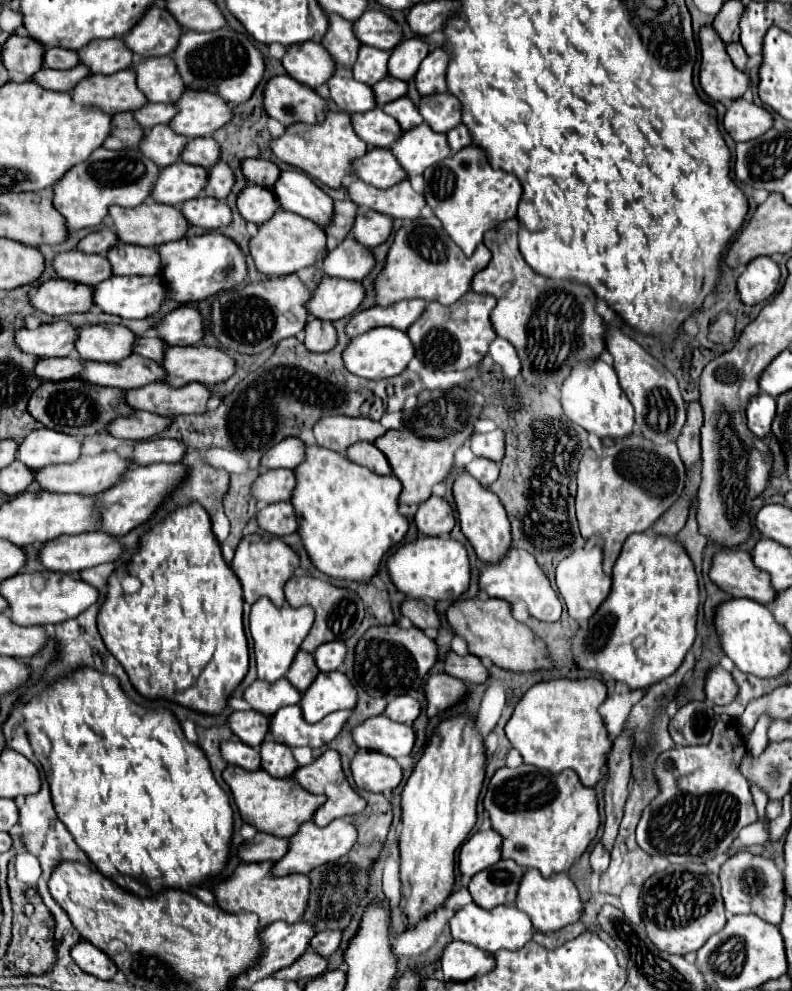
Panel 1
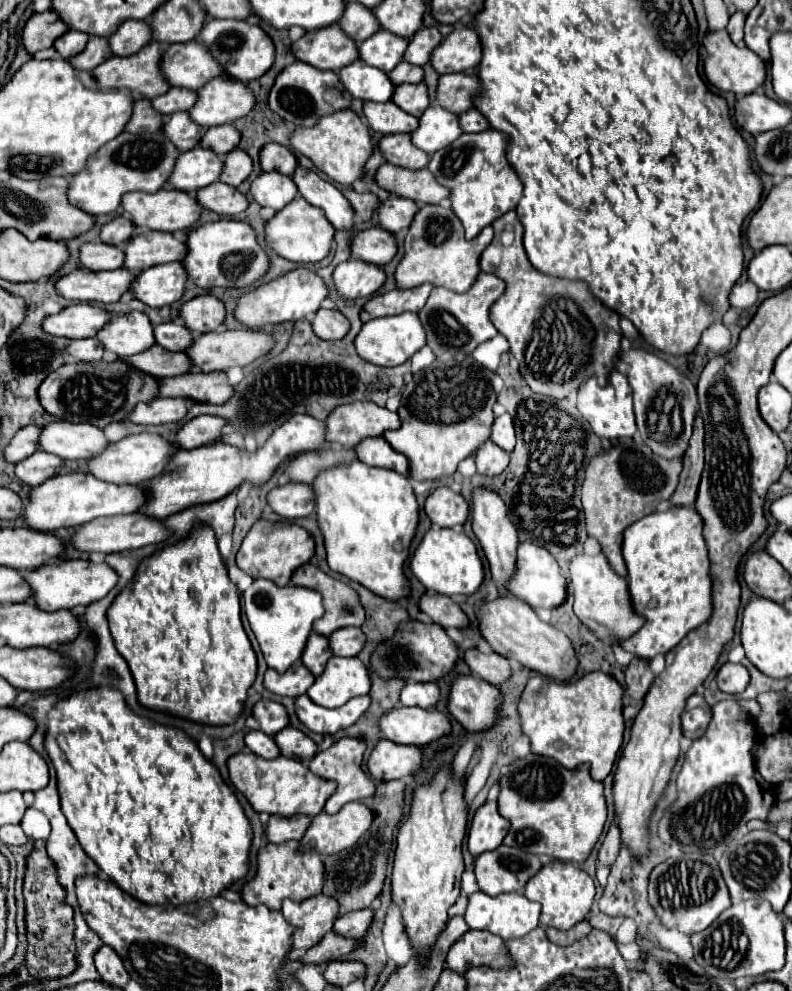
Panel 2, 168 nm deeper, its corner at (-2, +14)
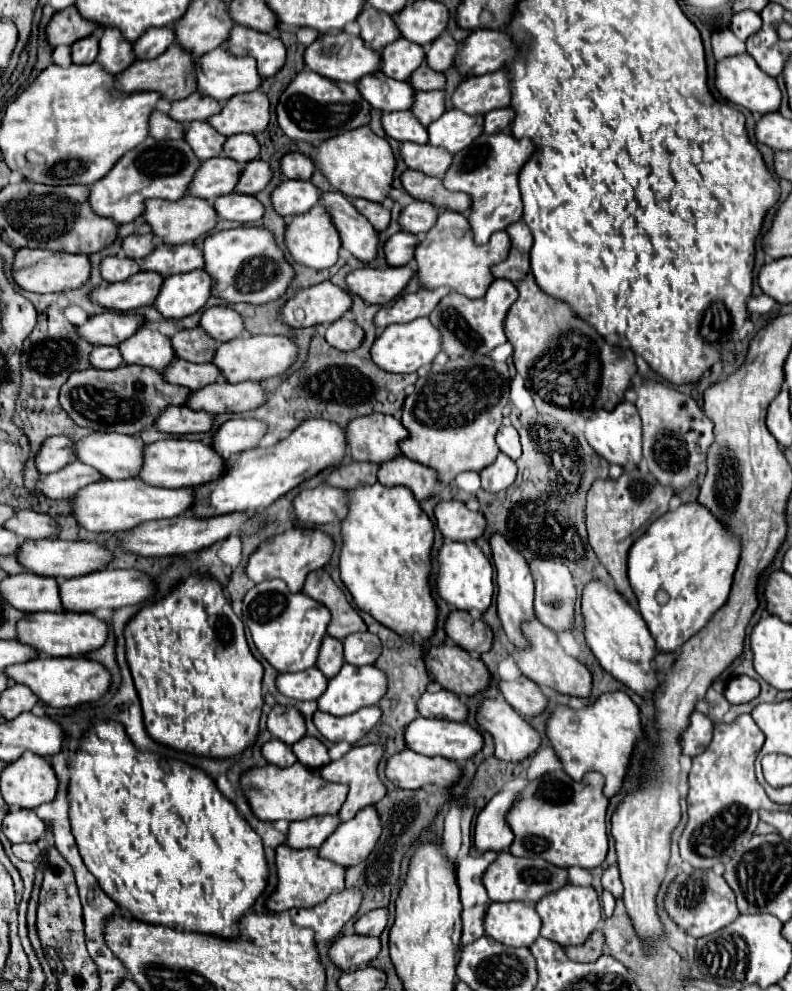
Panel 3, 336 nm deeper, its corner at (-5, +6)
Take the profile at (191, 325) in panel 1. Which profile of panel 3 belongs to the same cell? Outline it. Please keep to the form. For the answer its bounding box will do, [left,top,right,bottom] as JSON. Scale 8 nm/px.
[199,307,243,341]

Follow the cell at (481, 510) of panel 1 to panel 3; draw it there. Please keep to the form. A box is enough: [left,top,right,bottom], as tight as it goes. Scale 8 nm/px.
[489,533,533,647]

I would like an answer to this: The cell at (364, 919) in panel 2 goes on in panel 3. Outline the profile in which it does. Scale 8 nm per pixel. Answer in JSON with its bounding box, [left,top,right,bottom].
[355,909,387,937]

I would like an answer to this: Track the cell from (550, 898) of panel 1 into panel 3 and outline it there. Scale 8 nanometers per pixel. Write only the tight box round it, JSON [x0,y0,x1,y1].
[535,885,601,947]

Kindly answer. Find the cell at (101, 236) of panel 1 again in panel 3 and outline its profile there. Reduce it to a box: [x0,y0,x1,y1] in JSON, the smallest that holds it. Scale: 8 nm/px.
[123,233,153,259]

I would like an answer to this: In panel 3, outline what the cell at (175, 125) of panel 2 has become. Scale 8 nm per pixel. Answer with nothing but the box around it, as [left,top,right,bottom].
[185,121,225,161]

